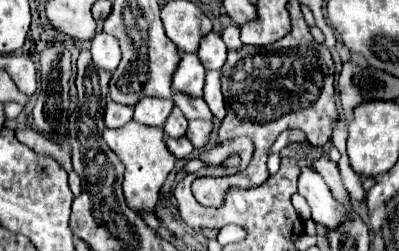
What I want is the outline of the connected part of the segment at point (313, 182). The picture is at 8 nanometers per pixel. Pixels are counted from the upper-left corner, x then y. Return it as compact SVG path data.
M302 168L298 194L308 200L312 208L312 220L318 226L324 226L328 230L340 230L344 224L348 224L348 218L352 218L352 214L332 196L324 178L312 168Z

